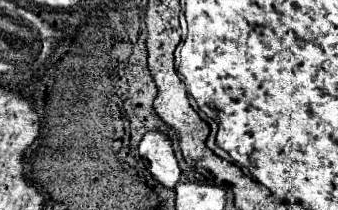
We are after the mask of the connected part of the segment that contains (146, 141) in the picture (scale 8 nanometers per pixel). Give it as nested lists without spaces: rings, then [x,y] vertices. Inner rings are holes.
[[[146,131],[140,141],[140,157],[148,161],[148,171],[164,187],[174,187],[180,179],[180,167],[174,157],[170,139],[162,131]]]

